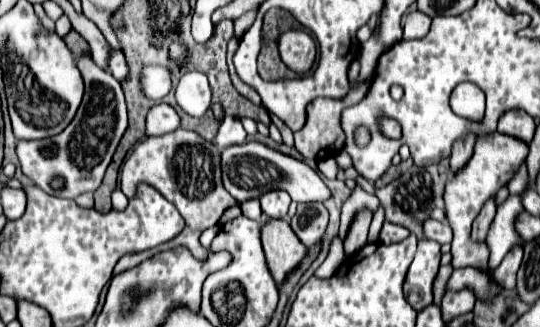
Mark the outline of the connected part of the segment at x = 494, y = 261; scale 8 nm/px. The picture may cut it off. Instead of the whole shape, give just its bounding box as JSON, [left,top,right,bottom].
[486,197,524,269]

